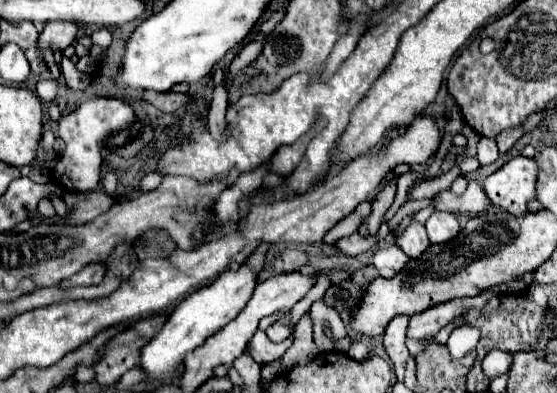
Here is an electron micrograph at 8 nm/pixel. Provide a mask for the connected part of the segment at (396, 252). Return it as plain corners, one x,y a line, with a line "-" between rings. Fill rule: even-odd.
389,246
389,248
379,248
373,256
373,266
377,268
379,276
383,278
393,278
407,262
407,256
399,246

